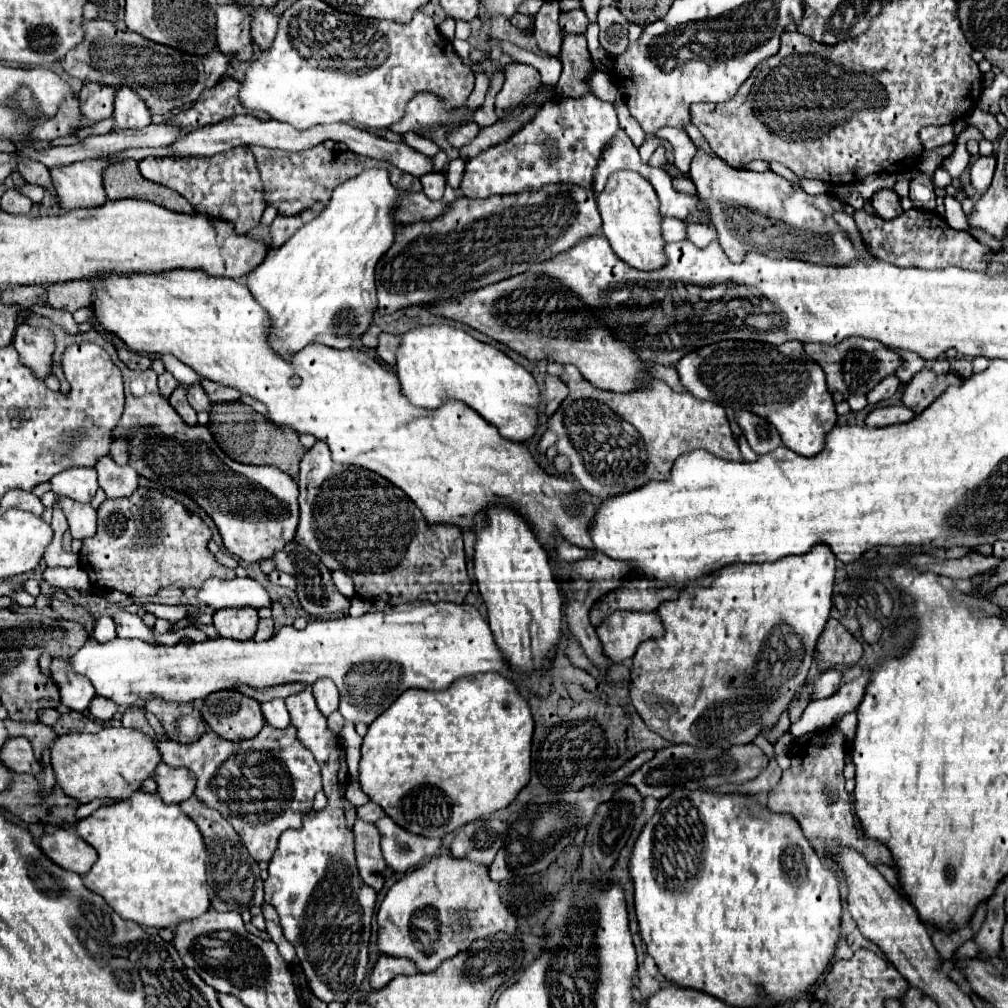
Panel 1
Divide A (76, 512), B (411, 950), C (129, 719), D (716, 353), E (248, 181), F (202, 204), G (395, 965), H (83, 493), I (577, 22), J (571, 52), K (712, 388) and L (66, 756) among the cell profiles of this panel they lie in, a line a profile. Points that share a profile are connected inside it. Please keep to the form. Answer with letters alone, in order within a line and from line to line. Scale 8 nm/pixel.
A
B
C
D K
E F
G
H
I
J
L

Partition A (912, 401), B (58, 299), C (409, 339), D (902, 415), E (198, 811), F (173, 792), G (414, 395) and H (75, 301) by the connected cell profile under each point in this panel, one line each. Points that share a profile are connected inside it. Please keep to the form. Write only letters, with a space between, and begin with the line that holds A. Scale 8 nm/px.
A
B H
C G
D
E
F

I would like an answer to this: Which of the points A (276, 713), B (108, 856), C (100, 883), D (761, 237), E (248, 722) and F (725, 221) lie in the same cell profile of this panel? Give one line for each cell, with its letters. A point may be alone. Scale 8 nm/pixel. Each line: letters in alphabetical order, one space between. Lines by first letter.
A
B C
D F
E

